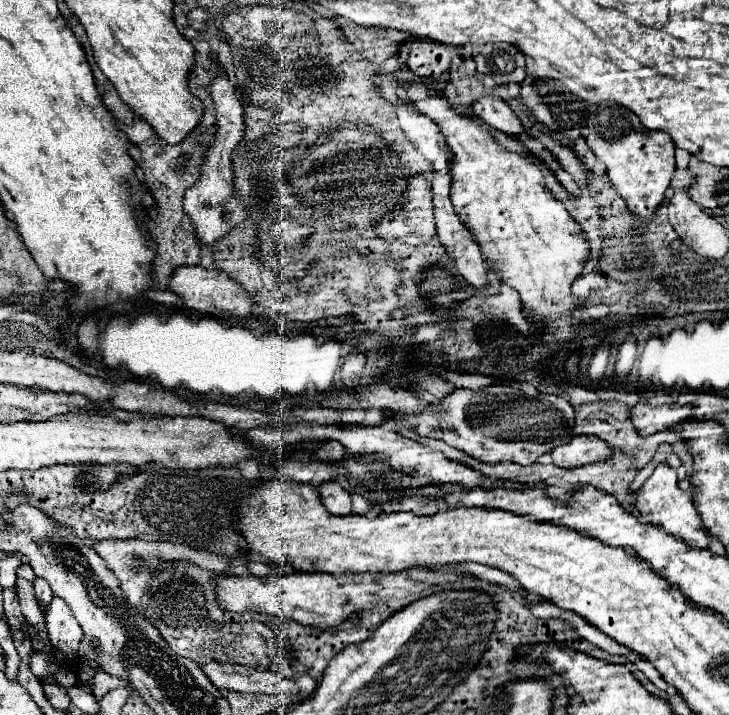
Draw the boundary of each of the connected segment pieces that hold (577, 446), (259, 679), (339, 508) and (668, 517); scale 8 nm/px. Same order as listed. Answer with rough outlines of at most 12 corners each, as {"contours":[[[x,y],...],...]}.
{"contours":[[[574,436],[550,456],[572,468],[604,460],[610,446],[598,436]],[[210,660],[200,668],[218,690],[284,694],[296,682],[272,670]],[[338,480],[318,486],[330,514],[350,514],[350,492]],[[660,462],[636,490],[644,522],[708,548],[706,528],[676,470]]]}

